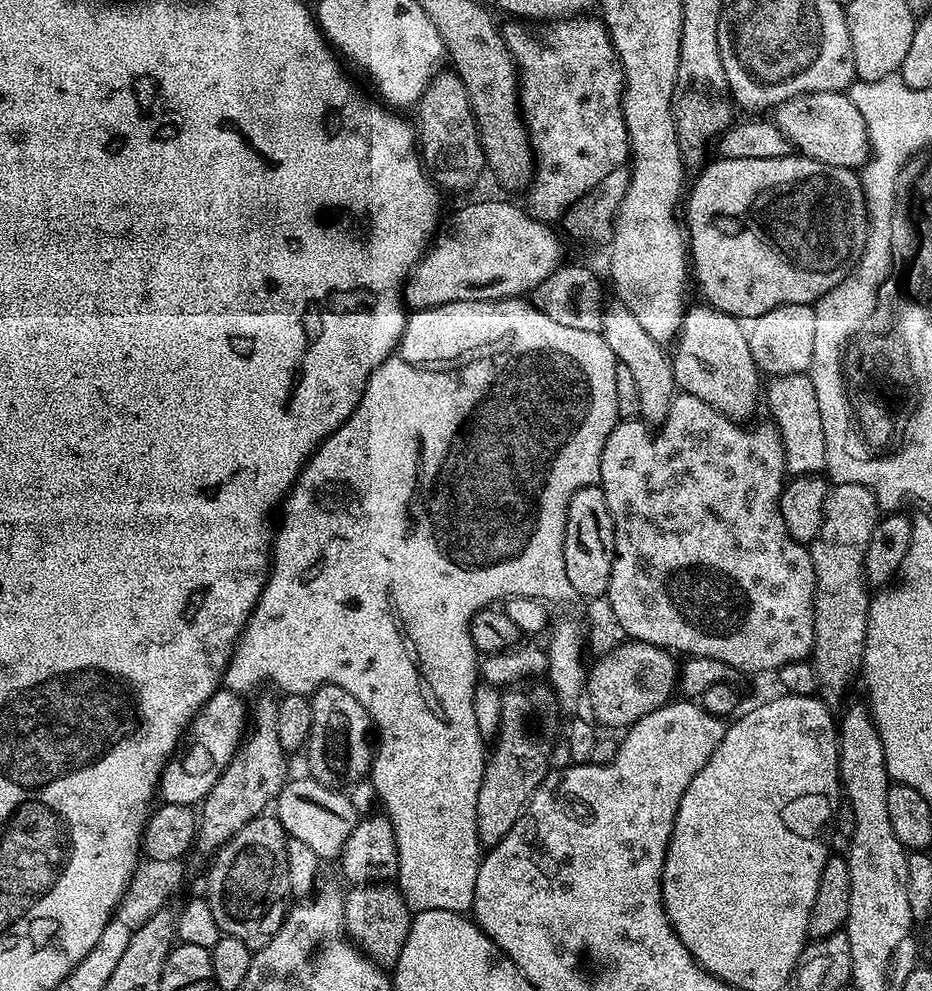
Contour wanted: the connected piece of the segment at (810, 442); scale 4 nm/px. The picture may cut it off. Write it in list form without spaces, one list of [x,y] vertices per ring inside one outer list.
[[[795,372],[789,376],[774,376],[767,381],[768,412],[771,423],[780,431],[784,447],[784,467],[792,476],[815,476],[825,471],[826,438],[822,434],[822,416],[814,398],[811,375]]]

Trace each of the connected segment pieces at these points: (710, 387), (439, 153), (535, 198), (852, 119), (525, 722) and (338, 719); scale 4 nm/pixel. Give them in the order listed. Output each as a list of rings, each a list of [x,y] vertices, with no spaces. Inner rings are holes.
[[[701,305],[685,311],[672,348],[670,361],[676,385],[731,420],[751,421],[756,412],[758,394],[762,392],[762,378],[750,354],[747,331],[737,317],[718,311],[711,305]]]
[[[452,70],[438,72],[428,84],[416,111],[418,151],[428,174],[441,189],[464,190],[470,187],[482,172],[485,173],[487,163],[467,90],[459,75]]]
[[[561,18],[555,21],[549,27],[552,29],[548,32],[548,45],[545,48],[528,44],[528,36],[524,32],[508,32],[506,36],[522,85],[519,109],[528,129],[535,159],[534,175],[526,192],[526,211],[544,224],[559,221],[572,204],[594,190],[594,186],[598,186],[598,182],[602,182],[610,170],[625,167],[630,156],[628,127],[622,110],[624,70],[620,67],[620,58],[616,55],[608,29],[599,19],[588,19]]]
[[[801,92],[774,109],[774,123],[802,156],[830,166],[863,169],[870,159],[868,131],[862,110],[844,92]]]
[[[524,682],[509,687],[501,695],[500,702],[500,730],[494,737],[496,745],[493,748],[491,745],[482,774],[482,786],[478,790],[476,833],[485,849],[495,848],[498,842],[502,842],[524,815],[532,795],[539,790],[550,771],[548,759],[558,737],[556,695],[547,683]]]
[[[323,684],[321,688],[311,693],[310,699],[312,701],[312,713],[310,714],[310,730],[308,731],[306,753],[308,752],[308,768],[312,771],[309,772],[311,779],[322,782],[326,787],[334,789],[344,786],[340,784],[346,783],[345,785],[347,785],[349,782],[365,779],[372,766],[374,751],[374,740],[370,735],[373,727],[366,710],[354,698],[354,694],[342,690],[342,686],[334,686],[333,684]]]

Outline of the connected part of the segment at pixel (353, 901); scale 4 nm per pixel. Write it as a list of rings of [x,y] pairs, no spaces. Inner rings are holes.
[[[392,882],[366,884],[353,887],[351,890],[352,893],[344,896],[344,918],[346,931],[352,943],[379,968],[395,969],[398,958],[402,954],[402,946],[406,946],[406,938],[410,934],[413,918],[404,895]]]

